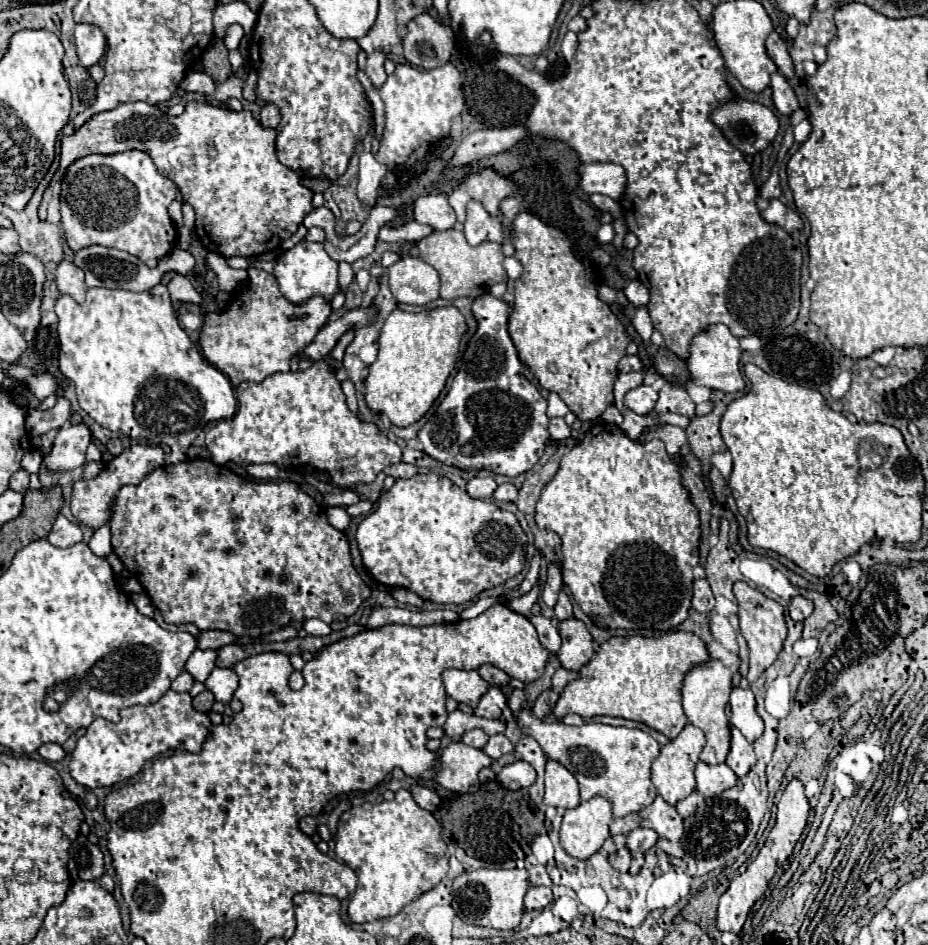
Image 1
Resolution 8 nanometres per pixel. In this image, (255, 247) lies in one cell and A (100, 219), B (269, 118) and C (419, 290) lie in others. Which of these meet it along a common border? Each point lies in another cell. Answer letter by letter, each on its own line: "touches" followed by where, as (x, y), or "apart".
A: touches (122, 152)
B: touches (266, 126)
C: apart

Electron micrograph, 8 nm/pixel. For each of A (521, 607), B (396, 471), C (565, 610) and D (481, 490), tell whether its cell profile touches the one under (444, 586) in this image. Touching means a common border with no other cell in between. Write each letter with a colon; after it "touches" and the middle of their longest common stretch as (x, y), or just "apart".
A: apart
B: touches (407, 478)
C: apart
D: touches (475, 498)

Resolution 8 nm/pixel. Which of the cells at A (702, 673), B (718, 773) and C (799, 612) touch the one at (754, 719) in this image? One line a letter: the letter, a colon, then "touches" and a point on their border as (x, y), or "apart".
A: touches (729, 694)
B: apart
C: apart

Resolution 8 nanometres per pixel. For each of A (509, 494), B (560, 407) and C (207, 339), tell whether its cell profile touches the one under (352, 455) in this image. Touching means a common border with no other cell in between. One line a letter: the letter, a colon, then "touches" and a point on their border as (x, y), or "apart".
A: apart
B: apart
C: touches (263, 379)

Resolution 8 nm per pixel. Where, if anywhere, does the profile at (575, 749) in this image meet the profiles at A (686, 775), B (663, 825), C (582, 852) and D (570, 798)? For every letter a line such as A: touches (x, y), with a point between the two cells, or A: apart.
A: touches (650, 772)
B: touches (648, 804)
C: touches (603, 798)
D: touches (571, 774)

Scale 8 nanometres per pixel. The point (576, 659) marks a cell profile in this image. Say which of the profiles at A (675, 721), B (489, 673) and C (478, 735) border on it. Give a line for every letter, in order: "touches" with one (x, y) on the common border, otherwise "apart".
A: touches (587, 663)
B: apart
C: apart

